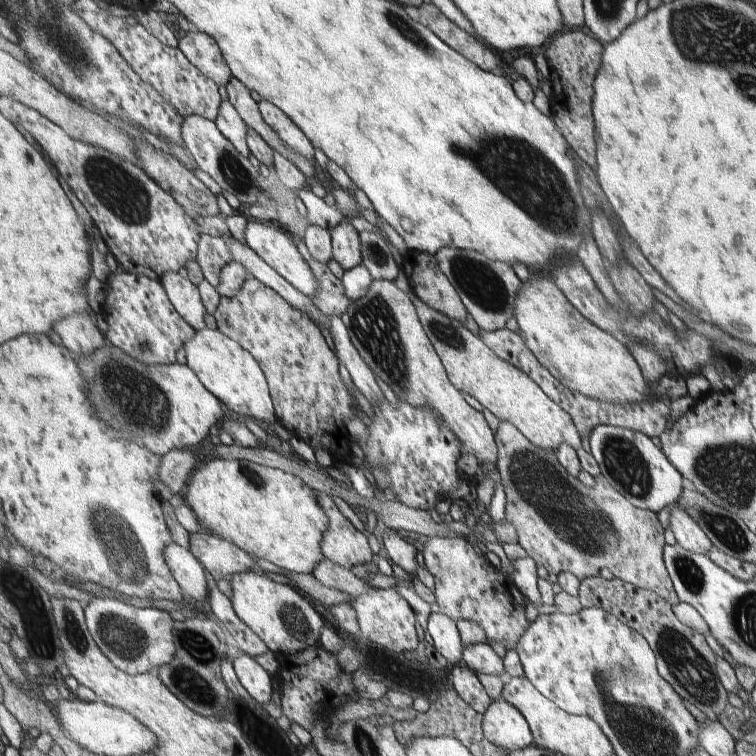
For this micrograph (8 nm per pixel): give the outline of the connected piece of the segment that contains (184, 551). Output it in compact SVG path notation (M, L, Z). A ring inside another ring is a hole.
M175 542L167 546L165 557L173 576L184 590L185 597L207 600L209 580L204 566L195 558L195 555L185 546Z

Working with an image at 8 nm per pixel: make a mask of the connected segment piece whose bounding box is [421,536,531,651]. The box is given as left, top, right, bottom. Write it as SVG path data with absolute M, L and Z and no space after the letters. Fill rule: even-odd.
M433 536L421 539L424 543L421 559L431 574L440 612L456 621L473 620L473 622L477 622L477 626L481 626L487 632L487 643L498 641L506 651L517 651L517 645L521 638L524 637L529 626L531 626L531 622L527 621L525 617L527 607L525 596L515 586L510 576L491 566L491 562L487 560L485 554L477 554L475 548L469 544L468 538L440 538L439 536Z

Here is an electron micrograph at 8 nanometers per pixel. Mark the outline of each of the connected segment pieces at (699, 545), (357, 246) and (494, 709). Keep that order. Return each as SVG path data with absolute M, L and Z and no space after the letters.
M680 503L671 506L670 530L674 533L677 543L693 554L706 555L712 549L708 535L693 518L685 512Z
M347 220L332 229L334 259L345 270L351 270L363 262L361 234Z
M505 700L491 703L481 717L481 727L493 744L509 750L525 750L535 744L532 727L525 715Z

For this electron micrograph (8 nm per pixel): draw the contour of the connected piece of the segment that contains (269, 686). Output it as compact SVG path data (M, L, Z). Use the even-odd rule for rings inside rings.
M244 652L231 659L232 668L238 681L252 699L257 703L265 704L273 698L273 693L276 692L275 677L251 657Z

